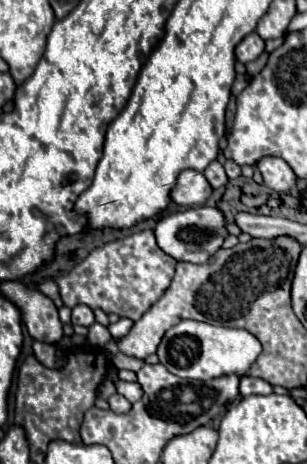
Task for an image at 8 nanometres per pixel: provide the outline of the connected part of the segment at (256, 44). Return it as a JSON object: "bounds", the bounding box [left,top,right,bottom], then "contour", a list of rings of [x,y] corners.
{"bounds":[235,33,265,63],"contour":[[[249,33],[249,35],[237,45],[235,55],[237,55],[237,61],[249,63],[249,61],[255,61],[263,51],[265,51],[265,41],[263,41],[257,33]]]}

